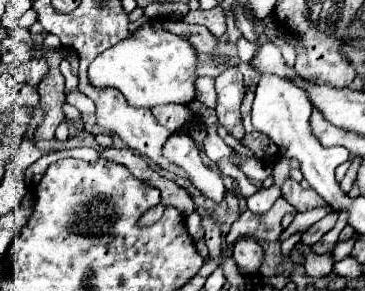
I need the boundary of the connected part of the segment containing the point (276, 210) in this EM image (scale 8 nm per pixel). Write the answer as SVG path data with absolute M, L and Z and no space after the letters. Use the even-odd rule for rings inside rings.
M279 198L264 215L257 216L249 210L239 214L239 218L231 224L227 234L227 242L235 242L241 238L255 238L255 240L277 240L281 234L281 218L288 213L296 213L295 209Z

